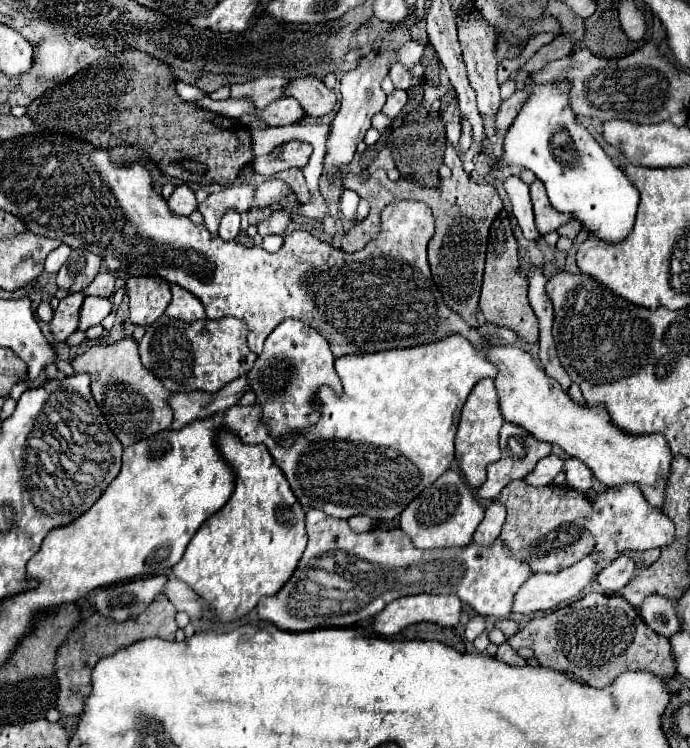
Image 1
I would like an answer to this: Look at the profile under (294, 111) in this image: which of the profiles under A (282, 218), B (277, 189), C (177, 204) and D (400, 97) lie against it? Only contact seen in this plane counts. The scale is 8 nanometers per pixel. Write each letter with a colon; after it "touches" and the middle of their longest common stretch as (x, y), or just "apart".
A: apart
B: apart
C: apart
D: apart

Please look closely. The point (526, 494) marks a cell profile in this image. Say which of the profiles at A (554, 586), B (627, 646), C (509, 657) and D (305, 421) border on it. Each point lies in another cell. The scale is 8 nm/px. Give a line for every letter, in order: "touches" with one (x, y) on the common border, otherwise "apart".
A: touches (564, 568)
B: apart
C: apart
D: apart

